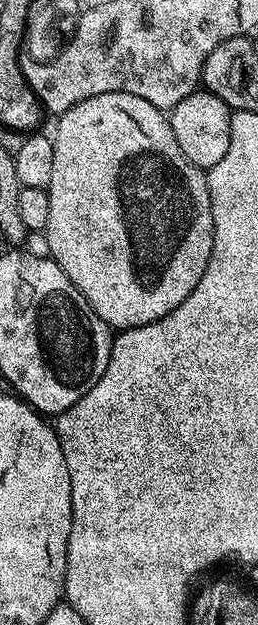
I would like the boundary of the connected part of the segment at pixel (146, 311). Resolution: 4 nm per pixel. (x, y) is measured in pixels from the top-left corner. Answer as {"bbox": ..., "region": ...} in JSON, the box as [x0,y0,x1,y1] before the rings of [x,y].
{"bbox":[45,93,215,331],"region":[[[128,93],[93,95],[89,99],[78,101],[77,104],[69,107],[64,113],[58,114],[56,121],[59,122],[55,125],[55,133],[53,132],[53,179],[48,183],[46,188],[47,194],[49,195],[49,223],[45,230],[48,249],[46,249],[46,252],[49,254],[51,260],[57,263],[57,267],[61,267],[61,271],[65,271],[65,275],[69,275],[73,287],[77,287],[77,291],[81,291],[81,295],[85,295],[85,299],[93,307],[93,311],[97,311],[99,318],[111,326],[112,330],[122,331],[124,329],[132,329],[133,327],[145,327],[145,323],[153,323],[157,319],[169,315],[169,311],[173,311],[173,307],[177,307],[181,303],[185,303],[185,299],[189,299],[193,287],[197,287],[197,283],[201,283],[201,275],[205,275],[205,267],[209,267],[209,259],[213,251],[215,228],[213,227],[213,211],[211,210],[211,196],[209,195],[209,187],[207,186],[206,172],[198,169],[193,163],[189,163],[189,159],[185,159],[185,151],[181,151],[176,137],[173,136],[170,116],[164,110],[153,107],[153,103],[145,103],[145,99],[141,99],[137,95],[129,95]]]}

